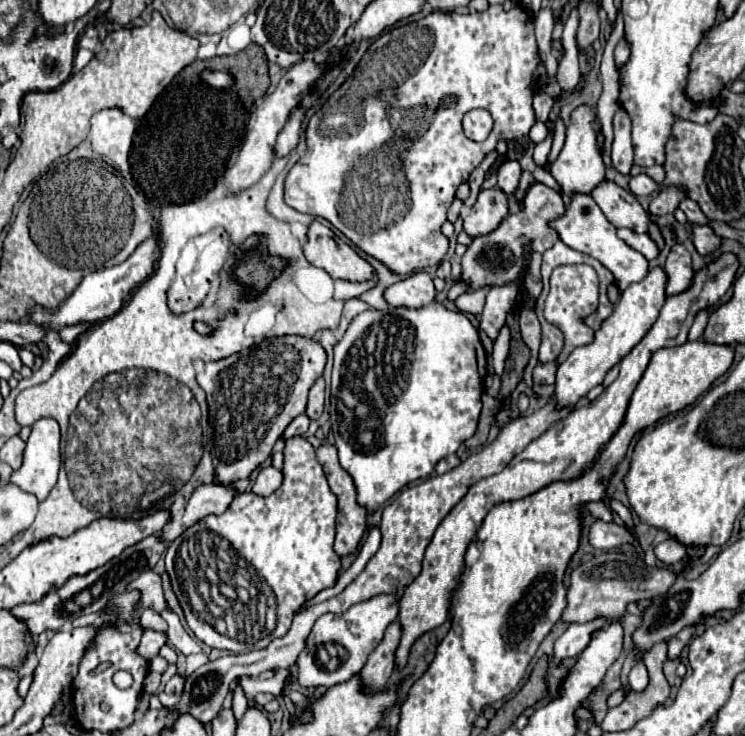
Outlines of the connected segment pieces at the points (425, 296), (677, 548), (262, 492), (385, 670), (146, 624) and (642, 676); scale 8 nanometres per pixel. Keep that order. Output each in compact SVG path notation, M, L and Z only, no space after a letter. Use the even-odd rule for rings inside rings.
M417 272L385 290L385 300L389 306L423 308L435 300L435 286L427 272Z
M669 538L665 542L661 542L657 548L655 548L655 556L665 562L665 564L677 564L681 562L685 556L687 556L687 550L683 544L679 544L677 540Z
M269 466L269 468L263 468L263 470L259 472L259 476L257 476L255 482L253 482L251 492L257 494L257 496L269 496L269 494L273 494L273 492L281 486L281 482L283 482L281 470Z
M395 620L387 626L383 640L369 654L369 660L361 670L365 690L369 690L369 692L381 690L387 684L387 680L395 668L395 650L399 646L399 638L401 638L401 624L399 624L399 620Z
M145 608L141 612L141 626L143 628L153 628L153 630L161 630L165 632L167 630L167 622L161 618L159 612L155 612L153 608Z
M639 660L631 672L629 672L629 686L633 692L643 692L649 684L649 676L647 676L647 668L643 664L643 660Z

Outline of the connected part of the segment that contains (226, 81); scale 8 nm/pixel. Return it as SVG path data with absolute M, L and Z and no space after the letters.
M203 72L201 78L213 88L229 88L233 84L233 78L227 72Z

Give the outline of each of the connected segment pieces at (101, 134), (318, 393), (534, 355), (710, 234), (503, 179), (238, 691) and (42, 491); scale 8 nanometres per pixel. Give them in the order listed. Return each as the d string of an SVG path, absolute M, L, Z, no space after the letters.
M107 108L91 118L89 140L97 154L107 158L117 170L129 168L135 122L119 108Z
M319 378L313 388L309 390L309 402L307 402L307 416L311 420L317 420L323 414L323 406L325 406L325 380Z
M521 300L521 310L519 310L519 326L521 326L521 338L523 342L529 346L531 350L531 358L525 366L525 384L531 388L533 386L533 380L531 380L531 374L533 374L533 368L538 363L539 344L541 344L541 326L539 326L539 320L535 316L535 312L531 308L527 308L527 300Z
M693 226L693 242L699 254L711 254L715 248L721 246L721 238L709 226Z
M505 160L501 162L499 170L497 170L497 176L499 176L499 188L509 196L517 190L519 186L519 176L521 176L521 166L519 162L515 160Z
M238 682L233 691L233 712L235 712L235 718L237 718L237 720L239 720L239 716L244 715L247 707L247 698L245 698L244 692Z
M41 418L33 424L31 436L27 440L27 448L23 454L23 466L11 474L9 484L19 486L23 492L31 492L39 502L47 498L51 488L55 486L57 472L61 466L61 452L59 452L59 424L51 418Z

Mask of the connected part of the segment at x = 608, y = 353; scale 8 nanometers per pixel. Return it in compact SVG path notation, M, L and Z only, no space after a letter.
M653 268L641 282L631 284L621 292L619 302L615 304L615 312L603 322L601 330L595 332L595 340L587 346L575 348L569 358L557 368L557 380L553 390L555 408L561 410L565 406L575 406L585 400L587 392L603 382L607 370L621 362L621 358L647 334L651 324L657 320L663 304L665 304L665 284L667 276L663 268Z

